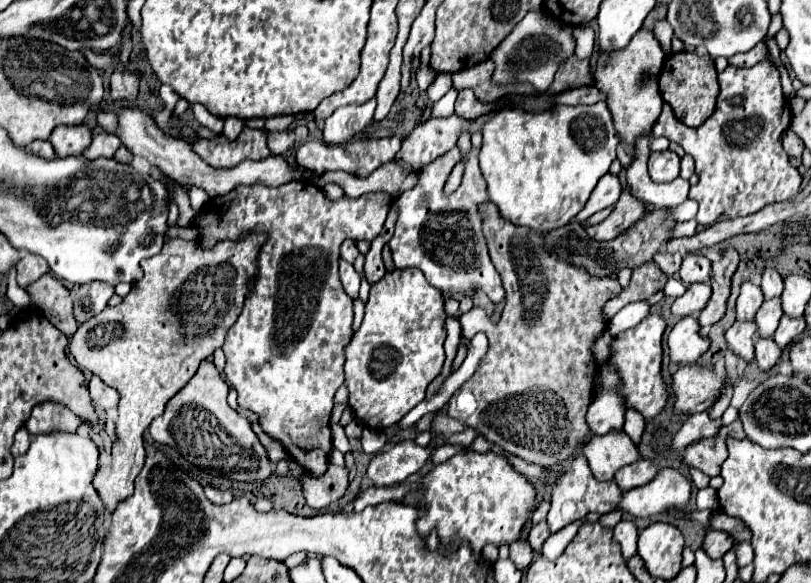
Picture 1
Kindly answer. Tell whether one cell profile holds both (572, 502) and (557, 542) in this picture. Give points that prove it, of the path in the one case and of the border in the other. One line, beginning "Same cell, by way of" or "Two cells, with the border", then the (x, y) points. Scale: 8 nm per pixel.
Two cells, with the border (551, 533), (557, 533), (558, 531), (560, 531), (560, 529), (570, 526), (574, 521), (582, 519), (591, 512), (596, 512), (601, 516)

